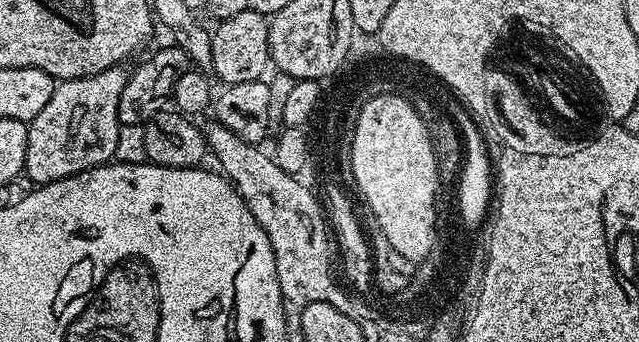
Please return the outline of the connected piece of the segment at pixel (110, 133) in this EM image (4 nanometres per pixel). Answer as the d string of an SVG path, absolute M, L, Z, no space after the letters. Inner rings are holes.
M122 65L108 71L71 81L58 81L52 99L28 122L28 155L25 176L35 186L47 185L56 179L75 177L97 165L114 160L118 134L120 91L128 83L130 73Z

